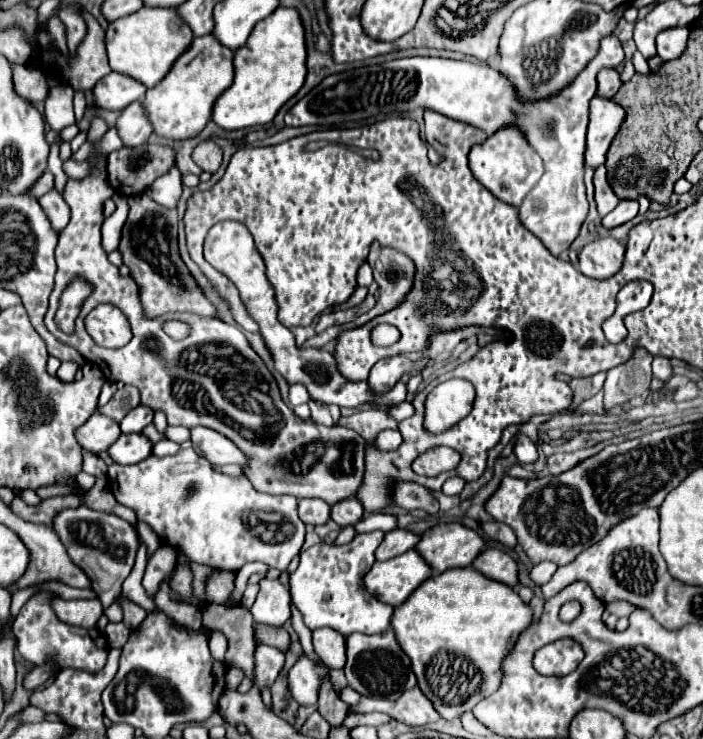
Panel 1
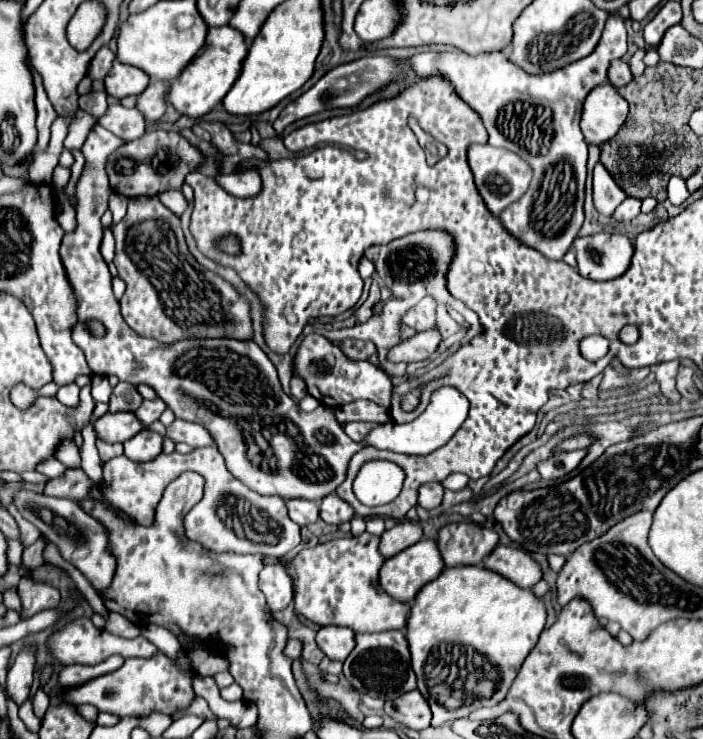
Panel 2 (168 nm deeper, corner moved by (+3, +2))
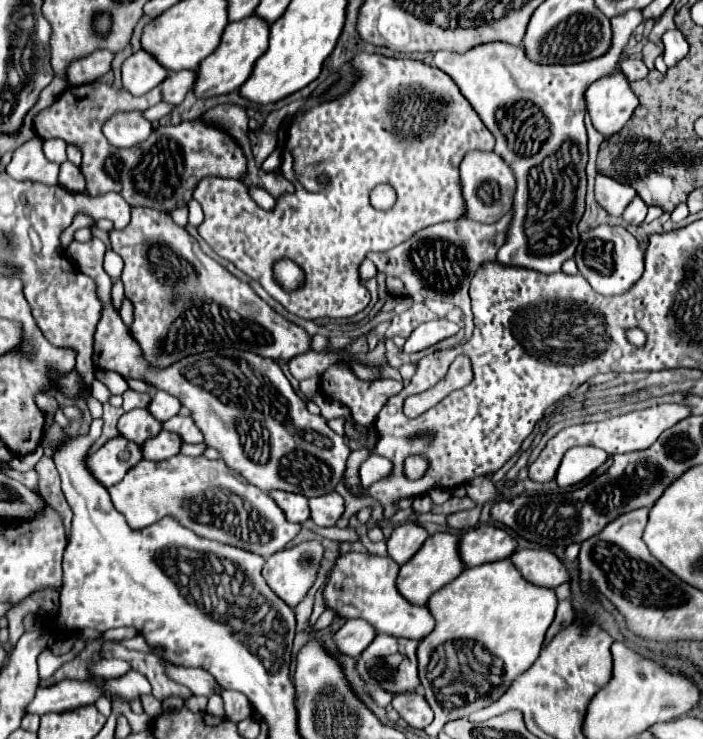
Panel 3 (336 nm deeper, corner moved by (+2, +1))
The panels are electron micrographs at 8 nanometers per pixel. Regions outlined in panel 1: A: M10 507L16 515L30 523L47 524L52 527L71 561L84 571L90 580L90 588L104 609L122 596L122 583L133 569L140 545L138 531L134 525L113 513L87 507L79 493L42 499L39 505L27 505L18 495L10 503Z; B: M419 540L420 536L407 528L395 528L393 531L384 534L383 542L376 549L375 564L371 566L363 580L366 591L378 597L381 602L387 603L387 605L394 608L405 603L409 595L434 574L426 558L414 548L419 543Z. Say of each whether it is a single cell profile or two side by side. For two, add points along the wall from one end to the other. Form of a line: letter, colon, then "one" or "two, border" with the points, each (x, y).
A: two, border (82, 502), (76, 506), (59, 510), (52, 517), (50, 525)
B: two, border (414, 548), (410, 548), (390, 559), (376, 560)

